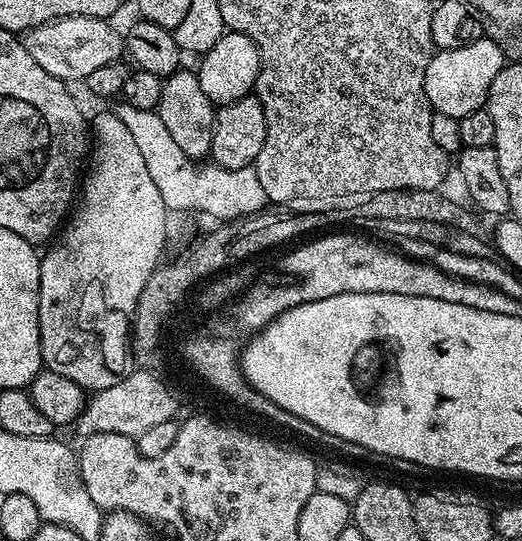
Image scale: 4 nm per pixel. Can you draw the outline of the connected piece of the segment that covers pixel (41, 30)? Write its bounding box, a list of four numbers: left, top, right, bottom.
[23,17,125,84]

